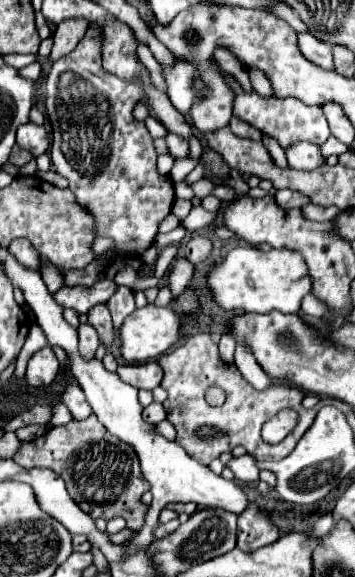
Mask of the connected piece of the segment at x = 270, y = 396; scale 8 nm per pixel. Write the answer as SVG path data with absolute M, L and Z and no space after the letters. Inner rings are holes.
M201 332L191 336L185 344L173 348L169 354L161 356L159 366L163 368L161 386L167 390L167 400L163 408L167 420L175 426L175 442L199 464L209 466L211 460L219 458L223 452L231 452L235 446L243 446L255 460L283 460L289 456L305 430L313 424L317 410L303 408L303 392L287 384L271 384L267 390L255 390L237 370L235 364L223 364L217 344L209 334ZM217 384L227 392L227 402L223 406L209 406L205 402L207 386ZM281 408L295 408L299 412L297 428L279 444L271 446L261 440L261 426Z

